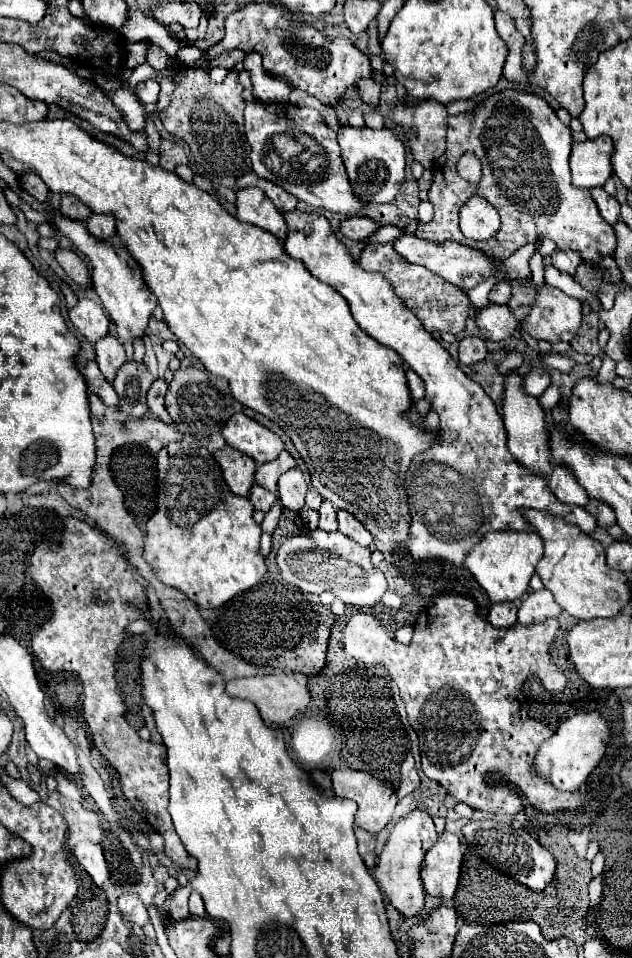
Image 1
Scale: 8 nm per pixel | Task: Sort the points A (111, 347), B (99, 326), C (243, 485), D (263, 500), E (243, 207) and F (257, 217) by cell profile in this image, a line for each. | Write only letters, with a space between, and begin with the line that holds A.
A
B
C
D
E F

